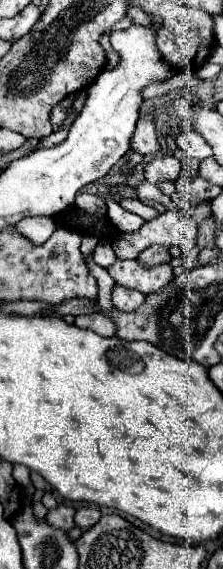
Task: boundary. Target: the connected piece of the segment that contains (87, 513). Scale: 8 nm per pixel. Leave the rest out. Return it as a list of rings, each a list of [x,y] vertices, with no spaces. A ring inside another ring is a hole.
[[[79,507],[79,509],[75,511],[75,523],[77,523],[81,529],[93,527],[93,525],[99,521],[99,517],[101,517],[101,513],[99,513],[99,509],[95,509],[95,507]]]

